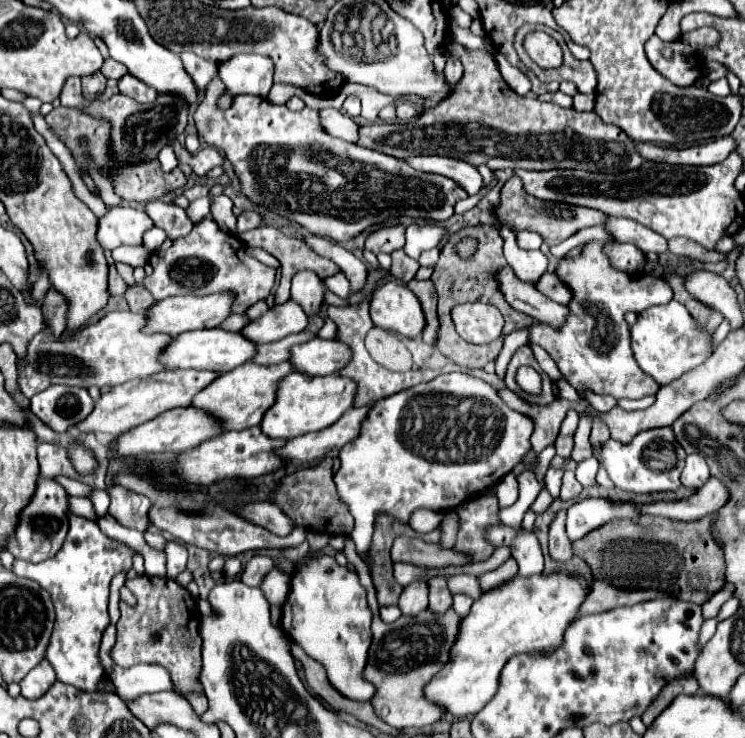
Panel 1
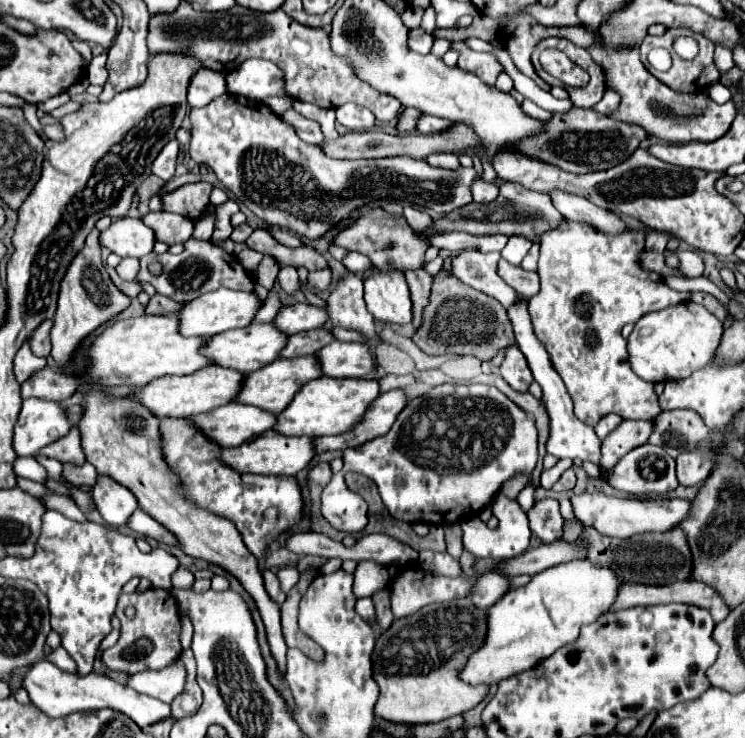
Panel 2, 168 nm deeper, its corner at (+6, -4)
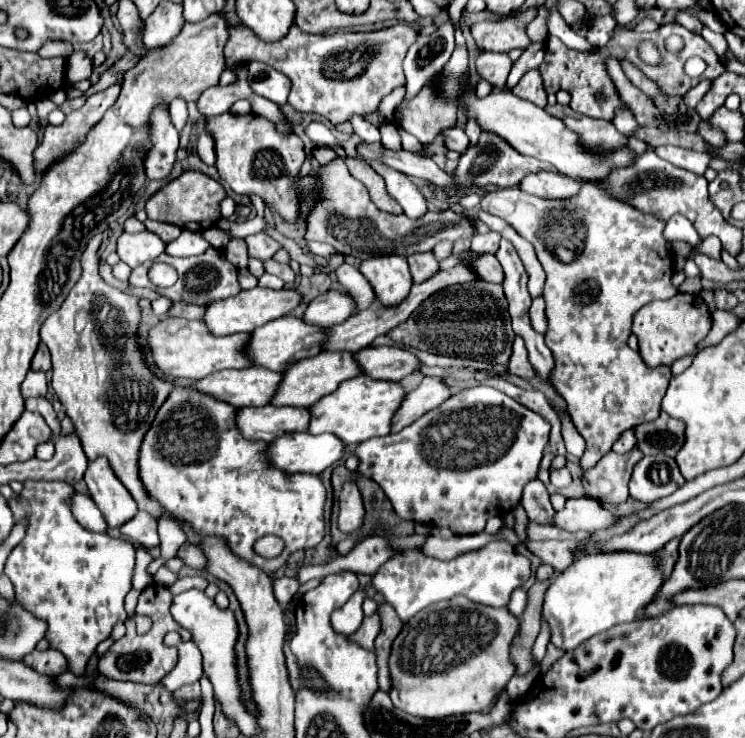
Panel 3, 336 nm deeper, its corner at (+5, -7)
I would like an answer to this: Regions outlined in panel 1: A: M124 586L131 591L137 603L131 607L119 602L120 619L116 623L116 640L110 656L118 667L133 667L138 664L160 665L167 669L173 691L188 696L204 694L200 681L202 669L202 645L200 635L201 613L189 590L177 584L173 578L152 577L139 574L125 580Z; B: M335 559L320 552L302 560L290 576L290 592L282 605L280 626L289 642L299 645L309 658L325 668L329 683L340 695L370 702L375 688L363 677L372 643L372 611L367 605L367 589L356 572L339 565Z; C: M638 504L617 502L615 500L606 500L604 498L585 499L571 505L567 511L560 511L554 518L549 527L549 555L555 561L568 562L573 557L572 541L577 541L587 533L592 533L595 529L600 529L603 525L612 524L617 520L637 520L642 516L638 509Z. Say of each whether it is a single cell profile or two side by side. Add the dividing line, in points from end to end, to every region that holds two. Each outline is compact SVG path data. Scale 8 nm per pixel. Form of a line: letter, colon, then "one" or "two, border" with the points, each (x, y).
A: one
B: one
C: two, border (566, 511), (565, 533), (571, 542)

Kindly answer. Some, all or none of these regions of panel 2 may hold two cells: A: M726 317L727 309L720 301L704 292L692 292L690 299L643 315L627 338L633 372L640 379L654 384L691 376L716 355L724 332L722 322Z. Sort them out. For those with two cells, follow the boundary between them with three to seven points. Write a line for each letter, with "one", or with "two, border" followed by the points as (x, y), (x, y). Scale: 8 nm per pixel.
A: two, border (689, 299), (702, 304), (721, 322)

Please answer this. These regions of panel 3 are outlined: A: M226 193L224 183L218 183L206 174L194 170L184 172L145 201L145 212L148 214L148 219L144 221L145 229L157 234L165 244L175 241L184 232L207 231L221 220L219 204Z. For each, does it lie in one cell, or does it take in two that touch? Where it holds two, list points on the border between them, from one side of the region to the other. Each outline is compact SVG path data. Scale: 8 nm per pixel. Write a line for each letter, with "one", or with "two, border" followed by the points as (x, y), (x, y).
A: two, border (148, 219), (173, 223), (184, 231)

